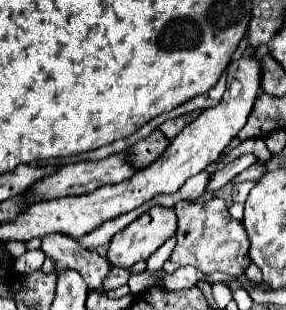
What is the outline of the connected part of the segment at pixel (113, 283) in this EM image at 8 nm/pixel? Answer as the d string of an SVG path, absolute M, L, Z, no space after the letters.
M112 267L112 270L103 280L102 288L106 291L111 291L126 285L130 275L128 268Z

